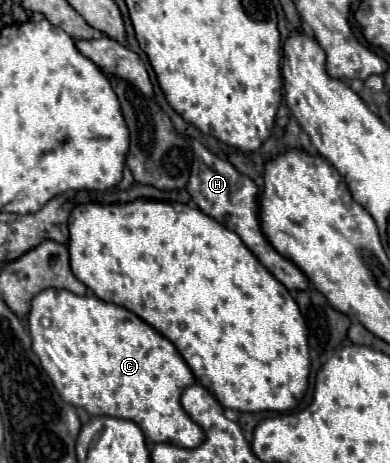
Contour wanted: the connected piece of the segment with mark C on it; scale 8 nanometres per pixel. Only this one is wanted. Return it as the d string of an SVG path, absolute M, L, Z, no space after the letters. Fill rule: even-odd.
M45 289L31 303L31 309L28 315L28 327L31 337L33 337L33 351L39 357L43 369L51 377L51 381L53 381L55 389L59 391L59 395L63 397L63 401L67 401L67 403L71 403L75 407L83 407L91 415L109 415L109 417L131 419L131 421L135 421L143 429L143 433L145 433L145 437L147 437L149 443L171 443L171 445L177 445L177 447L197 447L197 445L203 443L203 439L205 439L203 429L181 407L181 393L183 393L183 389L195 383L193 371L189 369L189 365L185 365L185 359L179 355L179 351L175 349L175 345L165 335L161 335L155 327L151 327L149 323L145 323L143 319L139 319L129 309L125 309L121 305L115 305L115 303L105 303L99 297L81 297L81 295L75 295L75 293L67 291L67 289Z

